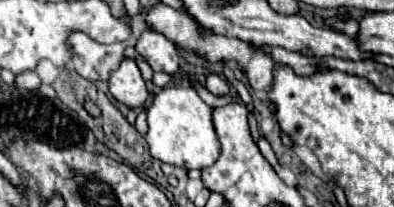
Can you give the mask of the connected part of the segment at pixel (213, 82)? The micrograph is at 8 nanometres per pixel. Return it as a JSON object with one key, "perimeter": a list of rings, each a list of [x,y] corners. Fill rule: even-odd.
{"perimeter":[[[210,74],[210,76],[206,78],[206,88],[208,88],[212,94],[216,94],[216,96],[222,96],[222,94],[228,94],[228,92],[230,92],[228,82],[226,82],[224,78],[216,76],[216,74]]]}

